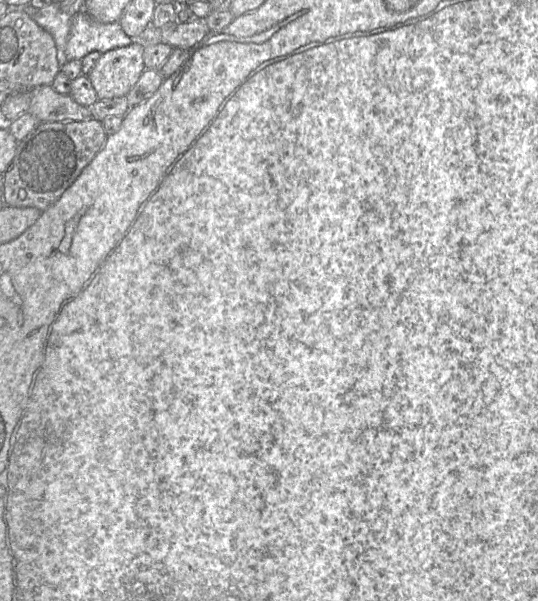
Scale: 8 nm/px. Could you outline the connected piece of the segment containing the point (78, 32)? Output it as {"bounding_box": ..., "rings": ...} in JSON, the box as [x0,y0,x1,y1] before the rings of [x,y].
{"bounding_box":[65,11,134,61],"rings":[[[85,11],[72,16],[71,29],[65,50],[66,61],[82,60],[87,54],[126,47],[134,43],[119,22],[101,23]]]}

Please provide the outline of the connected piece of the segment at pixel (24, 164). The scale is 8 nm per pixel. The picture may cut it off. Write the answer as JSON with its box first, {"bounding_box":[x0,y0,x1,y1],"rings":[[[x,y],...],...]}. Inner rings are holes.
{"bounding_box":[2,118,108,211],"rings":[[[89,118],[81,121],[45,121],[18,141],[14,159],[4,175],[2,198],[11,207],[35,207],[45,211],[76,181],[104,146],[108,135],[101,121]]]}

